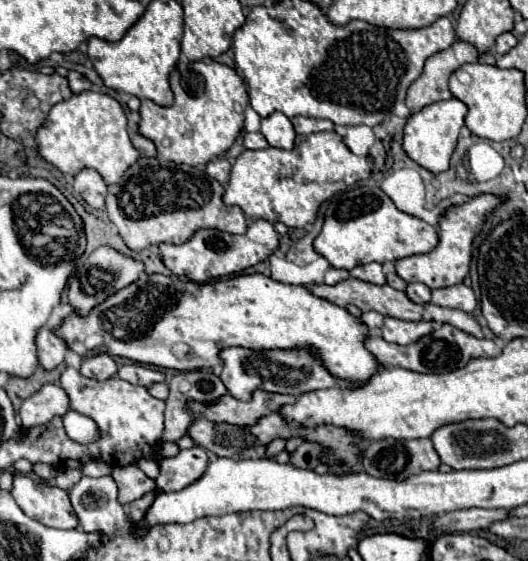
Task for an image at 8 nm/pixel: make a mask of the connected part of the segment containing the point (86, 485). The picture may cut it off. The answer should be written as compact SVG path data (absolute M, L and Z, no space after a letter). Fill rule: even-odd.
M82 476L78 484L74 484L68 492L70 496L70 502L72 502L72 508L80 520L80 526L84 532L98 532L102 534L102 542L108 542L114 538L114 534L126 526L126 520L128 520L128 514L124 512L124 508L120 506L118 498L118 488L112 480L112 476L102 476L102 478L88 478L88 476Z

